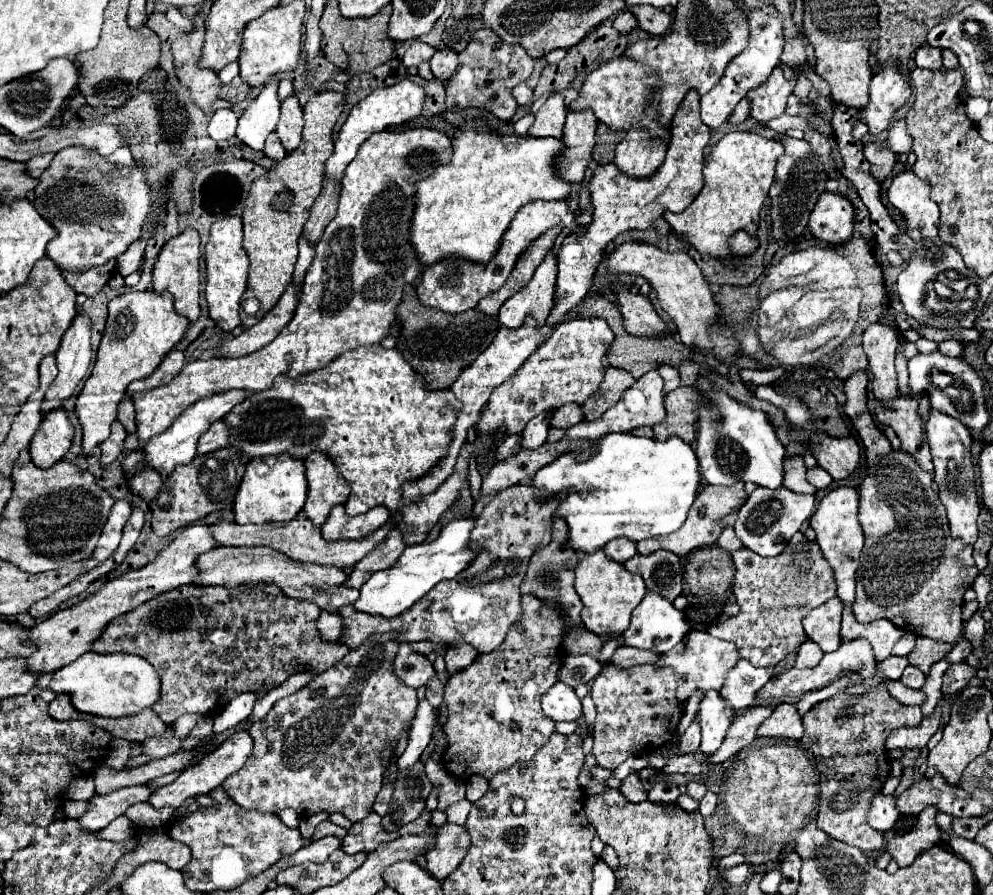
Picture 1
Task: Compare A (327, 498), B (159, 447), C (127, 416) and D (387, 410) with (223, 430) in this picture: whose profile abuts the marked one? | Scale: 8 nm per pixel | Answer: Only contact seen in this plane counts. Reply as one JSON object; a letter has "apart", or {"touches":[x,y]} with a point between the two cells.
{"A":"apart","B":{"touches":[204,433]},"C":"apart","D":{"touches":[230,431]}}

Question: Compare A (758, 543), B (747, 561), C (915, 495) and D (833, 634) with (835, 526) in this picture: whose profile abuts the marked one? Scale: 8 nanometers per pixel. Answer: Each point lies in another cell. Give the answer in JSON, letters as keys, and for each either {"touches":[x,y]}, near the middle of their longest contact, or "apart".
{"A":{"touches":[813,512]},"B":{"touches":[829,565]},"C":{"touches":[861,548]},"D":{"touches":[840,601]}}

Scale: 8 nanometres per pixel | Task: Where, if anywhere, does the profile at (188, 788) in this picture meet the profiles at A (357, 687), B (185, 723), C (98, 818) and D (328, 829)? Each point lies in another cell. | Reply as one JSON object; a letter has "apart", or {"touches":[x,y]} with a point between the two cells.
{"A":{"touches":[245,762]},"B":"apart","C":{"touches":[151,794]},"D":"apart"}

